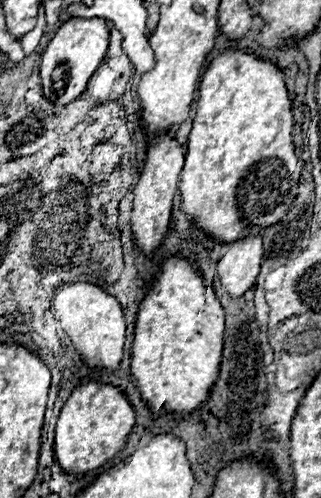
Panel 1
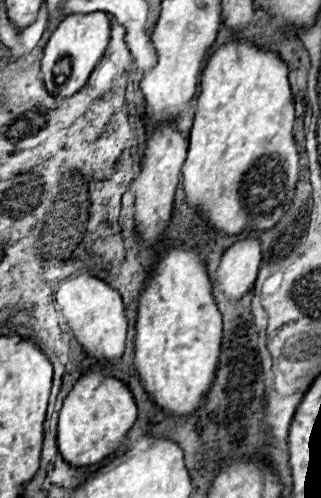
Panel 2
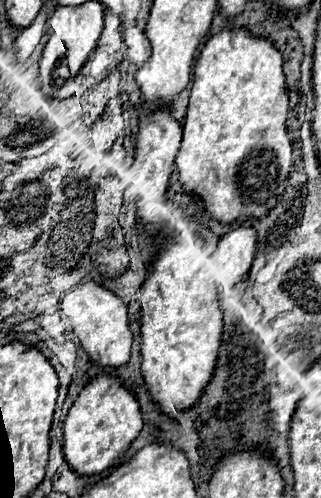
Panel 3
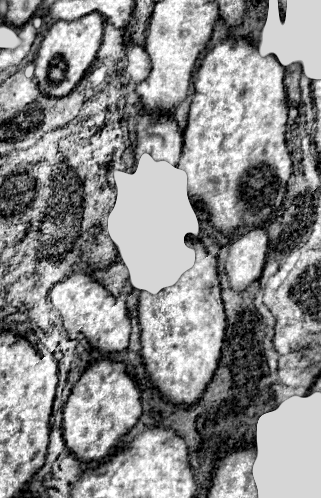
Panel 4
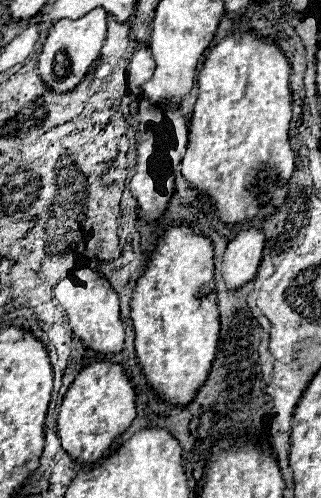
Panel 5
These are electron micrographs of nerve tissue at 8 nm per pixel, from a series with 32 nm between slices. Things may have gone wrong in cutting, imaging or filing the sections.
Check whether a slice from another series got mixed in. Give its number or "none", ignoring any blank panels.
none

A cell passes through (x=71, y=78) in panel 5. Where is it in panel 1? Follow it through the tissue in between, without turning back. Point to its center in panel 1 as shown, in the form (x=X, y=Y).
(x=81, y=46)

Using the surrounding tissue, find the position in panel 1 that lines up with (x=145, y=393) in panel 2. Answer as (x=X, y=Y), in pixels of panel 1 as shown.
(x=143, y=399)

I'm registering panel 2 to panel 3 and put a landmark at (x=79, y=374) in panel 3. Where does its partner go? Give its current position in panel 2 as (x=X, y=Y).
(x=73, y=364)

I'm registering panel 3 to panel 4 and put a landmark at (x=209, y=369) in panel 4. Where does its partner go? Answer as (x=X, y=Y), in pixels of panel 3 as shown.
(x=205, y=369)

